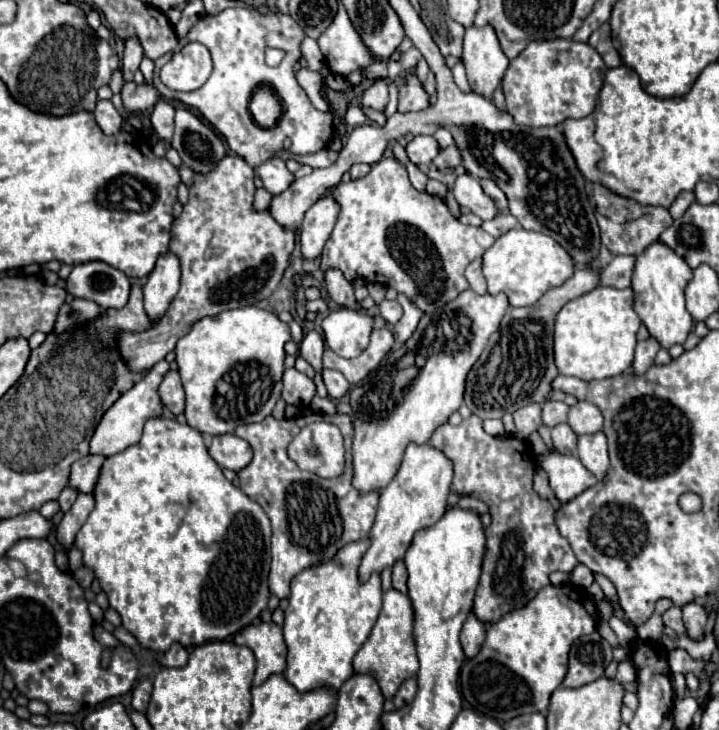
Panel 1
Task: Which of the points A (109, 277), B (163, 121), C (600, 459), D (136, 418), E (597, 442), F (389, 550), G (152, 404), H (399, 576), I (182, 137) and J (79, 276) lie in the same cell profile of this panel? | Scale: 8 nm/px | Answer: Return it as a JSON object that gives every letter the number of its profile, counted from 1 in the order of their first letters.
{"A":1,"B":2,"C":3,"D":4,"E":3,"F":5,"G":4,"H":6,"I":7,"J":1}

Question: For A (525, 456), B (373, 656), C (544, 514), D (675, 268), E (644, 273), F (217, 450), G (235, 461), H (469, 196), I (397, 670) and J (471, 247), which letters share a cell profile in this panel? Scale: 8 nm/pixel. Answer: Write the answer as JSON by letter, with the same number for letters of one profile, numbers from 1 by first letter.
{"A":1,"B":2,"C":1,"D":3,"E":3,"F":4,"G":4,"H":5,"I":2,"J":6}

